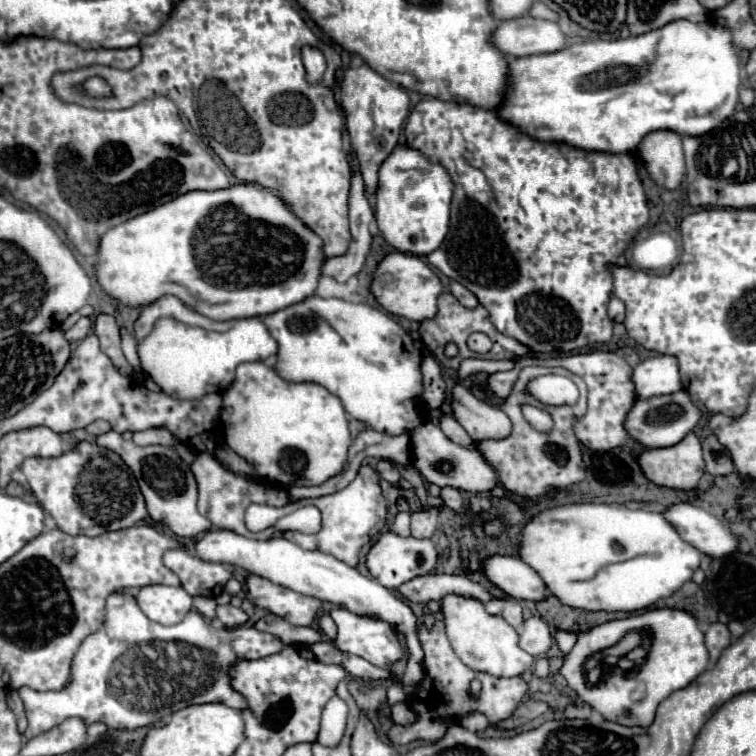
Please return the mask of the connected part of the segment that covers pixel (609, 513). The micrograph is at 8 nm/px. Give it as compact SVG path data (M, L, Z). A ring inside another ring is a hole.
M571 503L539 513L523 529L519 555L537 573L545 573L543 581L559 601L589 611L647 609L691 581L701 561L701 553L685 543L661 513L627 509L617 503ZM569 551L583 553L571 557Z

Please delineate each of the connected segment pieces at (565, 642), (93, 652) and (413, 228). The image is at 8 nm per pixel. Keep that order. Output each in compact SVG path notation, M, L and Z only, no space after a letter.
M557 631L555 633L555 641L557 641L559 649L567 655L573 649L573 645L577 643L577 635L575 633L569 633L569 631Z
M113 593L107 599L107 621L105 625L87 637L77 651L75 663L75 677L63 691L47 691L39 693L29 687L21 687L19 695L25 705L25 717L29 727L25 731L27 739L37 737L39 733L59 725L69 717L85 717L89 723L105 723L111 729L141 729L161 721L165 715L175 713L177 709L197 705L197 703L225 703L233 709L247 709L247 699L233 689L229 669L241 659L261 659L273 653L279 653L283 643L279 637L271 633L259 633L257 629L247 629L247 625L239 625L233 629L219 629L209 623L201 613L195 609L187 613L187 617L177 625L159 625L139 609L133 595L127 593Z
M397 145L379 167L379 187L375 193L375 199L377 199L375 219L385 241L393 245L397 251L413 253L413 255L429 255L441 245L441 241L445 239L449 231L449 205L453 195L453 181L441 165L439 165L439 185L433 185L431 173L433 173L433 163L425 159L421 151L411 149L407 145Z

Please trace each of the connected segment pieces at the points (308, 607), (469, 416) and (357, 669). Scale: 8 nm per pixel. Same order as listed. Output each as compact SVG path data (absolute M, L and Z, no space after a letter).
M247 575L245 581L247 581L247 595L249 599L257 599L259 609L279 615L291 625L309 627L317 619L319 609L323 605L323 601L319 599L305 597L257 575Z
M463 385L453 389L453 413L475 443L485 439L505 439L513 427L511 419L499 407L491 407L491 403L477 399Z
M343 653L341 655L341 661L339 661L347 673L351 673L353 677L359 677L359 679L391 679L395 673L391 667L375 667L371 665L369 661L357 657L357 655L349 655L349 653Z

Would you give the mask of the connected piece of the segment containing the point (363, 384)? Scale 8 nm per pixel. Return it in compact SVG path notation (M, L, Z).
M317 295L303 303L265 317L269 333L279 341L275 371L285 381L323 385L343 401L351 417L375 431L401 435L419 427L425 421L419 405L423 395L421 351L397 319L367 303L321 299Z

